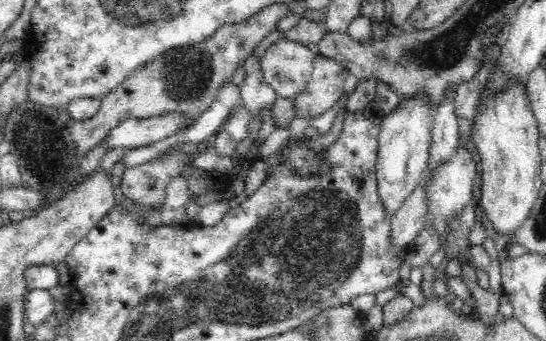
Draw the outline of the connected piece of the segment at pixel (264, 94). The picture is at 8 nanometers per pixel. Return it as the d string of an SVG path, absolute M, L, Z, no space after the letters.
M251 54L247 60L241 64L244 68L245 78L240 86L241 104L251 113L251 120L261 116L261 108L271 106L278 94L271 88L261 71L261 60L259 56Z

